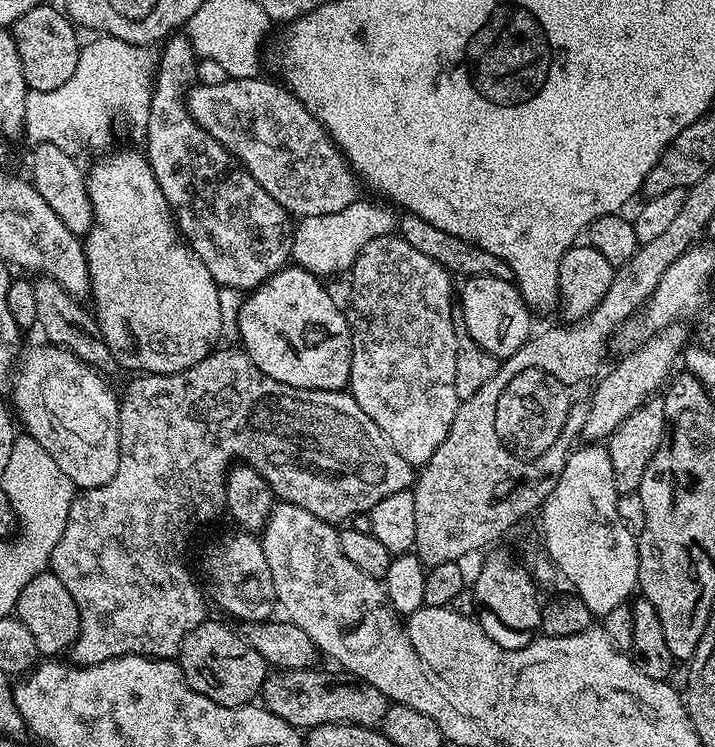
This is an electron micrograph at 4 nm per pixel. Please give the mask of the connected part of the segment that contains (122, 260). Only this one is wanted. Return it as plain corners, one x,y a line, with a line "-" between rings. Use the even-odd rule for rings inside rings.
112,152
101,155
100,160
92,169
87,169
86,181
88,183
88,197
92,207
92,219
94,221
92,229
88,235
83,237
84,254
86,256
86,266
90,274
90,301
94,309
96,324
100,327
102,338
106,346
110,346
110,354
116,359
117,365
122,369
129,368
132,374
151,374
153,376
165,376
186,370
190,366
198,366
202,358
206,358
217,347
216,339
220,336
220,331
224,328
224,312
220,309
220,295
222,289
214,282
210,270
206,270
206,265
202,263
202,258
194,254
194,250
189,248
180,235
172,214
172,207
166,202
162,194
162,186
158,186
158,178
154,170
148,164
147,155
140,152

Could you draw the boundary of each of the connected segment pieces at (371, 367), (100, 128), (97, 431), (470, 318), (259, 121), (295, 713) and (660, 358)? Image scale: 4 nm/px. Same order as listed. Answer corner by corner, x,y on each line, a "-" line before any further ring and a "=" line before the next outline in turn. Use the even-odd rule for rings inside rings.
399,234
374,238
357,256
350,269
352,301
346,304
348,325
352,331
350,354
350,394
366,410
370,422
382,430
392,449
413,466
423,466
442,446
454,414
460,408
460,399
454,390
456,373
456,335
452,314
454,311
453,277
434,258
426,258
410,246
=
97,35
89,44
87,41
78,54
78,66
74,74
70,74
70,79
64,85
57,86
55,90
29,91
26,98
24,136
32,139
33,145
58,146
58,150
66,150
66,154
80,158
83,157
83,152
100,154
109,147
107,144
112,140
112,127
116,120
128,120
132,128
147,129
158,63
157,53
152,51
151,47
122,42
113,36
=
47,342
39,343
33,348
25,347
18,357
18,367
13,371
10,381
11,407
22,428
24,423
23,431
33,436
38,446
42,446
42,450
46,450
46,454
50,454
50,458
58,462
62,474
66,474
66,478
70,478
70,482
76,485
77,489
102,486
110,482
110,478
114,478
118,470
120,400
117,393
115,396
108,389
108,384
104,381
107,379
101,373
91,368
86,362
82,362
73,352
=
469,276
463,284
464,289
458,292
458,308
464,314
464,325
470,338
491,356
513,356
534,332
534,314
526,306
519,288
512,280
489,276
=
260,76
229,78
226,82
218,82
218,86
197,83
186,92
188,113
202,130
206,130
206,134
213,136
244,165
254,182
258,182
258,186
262,186
262,190
266,190
266,194
270,194
270,198
274,198
274,202
278,202
278,206
285,208
293,218
337,213
361,199
361,181
318,118
314,118
314,114
310,114
310,110
306,110
306,106
302,106
283,83
264,79
=
312,668
269,671
264,677
263,707
298,730
317,728
323,724
361,724
367,728
380,726
390,709
390,701
381,692
363,682
331,680
326,673
316,671
=
687,323
671,324
658,330
658,334
654,334
646,342
639,344
637,348
631,349
624,355
626,357
617,364
613,372
605,371
599,377
592,394
592,405
588,423
584,425
583,439
588,442
607,441
612,431
635,408
645,404
651,396
657,395
665,387
669,377
673,375
672,367
678,364
689,340
690,328

